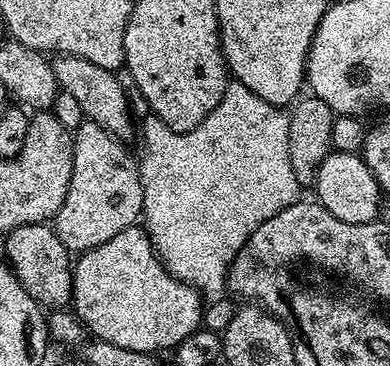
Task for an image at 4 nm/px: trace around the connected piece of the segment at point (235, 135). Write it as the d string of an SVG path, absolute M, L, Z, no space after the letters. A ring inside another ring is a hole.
M234 81L228 82L225 93L221 101L217 101L217 109L188 131L175 131L165 121L161 121L154 115L148 114L148 119L141 123L141 135L143 131L143 156L140 154L137 159L139 168L139 180L143 183L143 213L142 222L145 224L147 236L151 238L151 244L155 246L155 252L158 253L159 259L163 262L163 267L174 279L180 279L183 283L189 284L199 292L200 296L208 300L215 301L224 294L225 284L227 281L227 271L231 268L231 262L237 257L239 250L245 245L245 241L269 217L281 213L289 205L300 202L301 186L297 178L294 177L293 167L289 161L289 114L282 107L274 107L269 101L257 97L253 89L245 89L245 85Z

